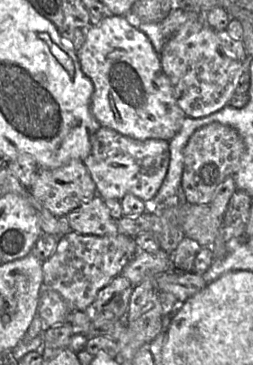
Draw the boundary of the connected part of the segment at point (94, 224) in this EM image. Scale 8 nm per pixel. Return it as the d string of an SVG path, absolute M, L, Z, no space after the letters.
M95 195L67 215L73 232L97 236L117 236L115 220L100 195Z

